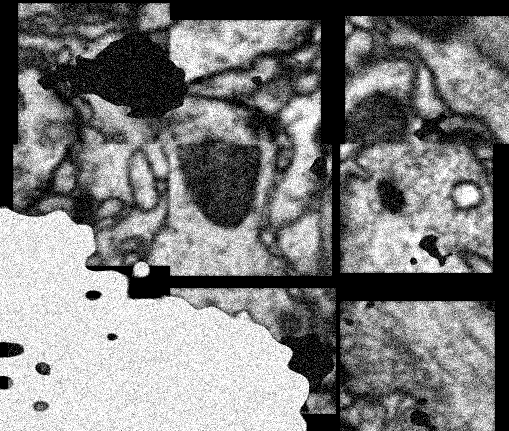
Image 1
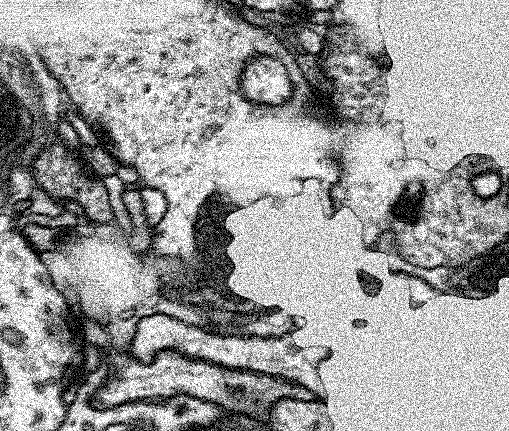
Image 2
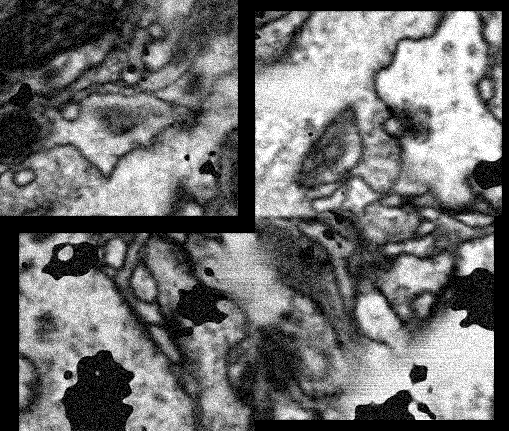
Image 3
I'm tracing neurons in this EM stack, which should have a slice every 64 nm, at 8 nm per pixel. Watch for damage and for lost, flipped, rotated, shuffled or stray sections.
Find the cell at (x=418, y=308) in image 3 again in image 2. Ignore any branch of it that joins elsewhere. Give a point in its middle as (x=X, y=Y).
(x=91, y=357)

